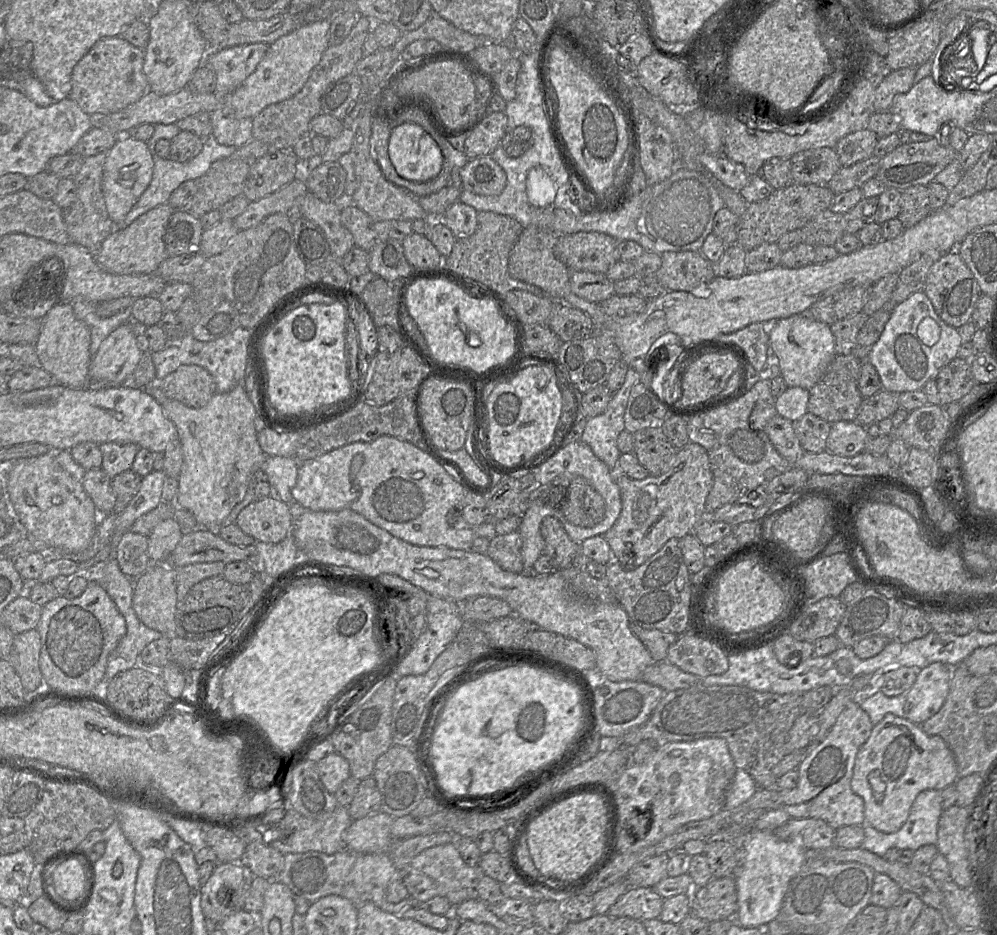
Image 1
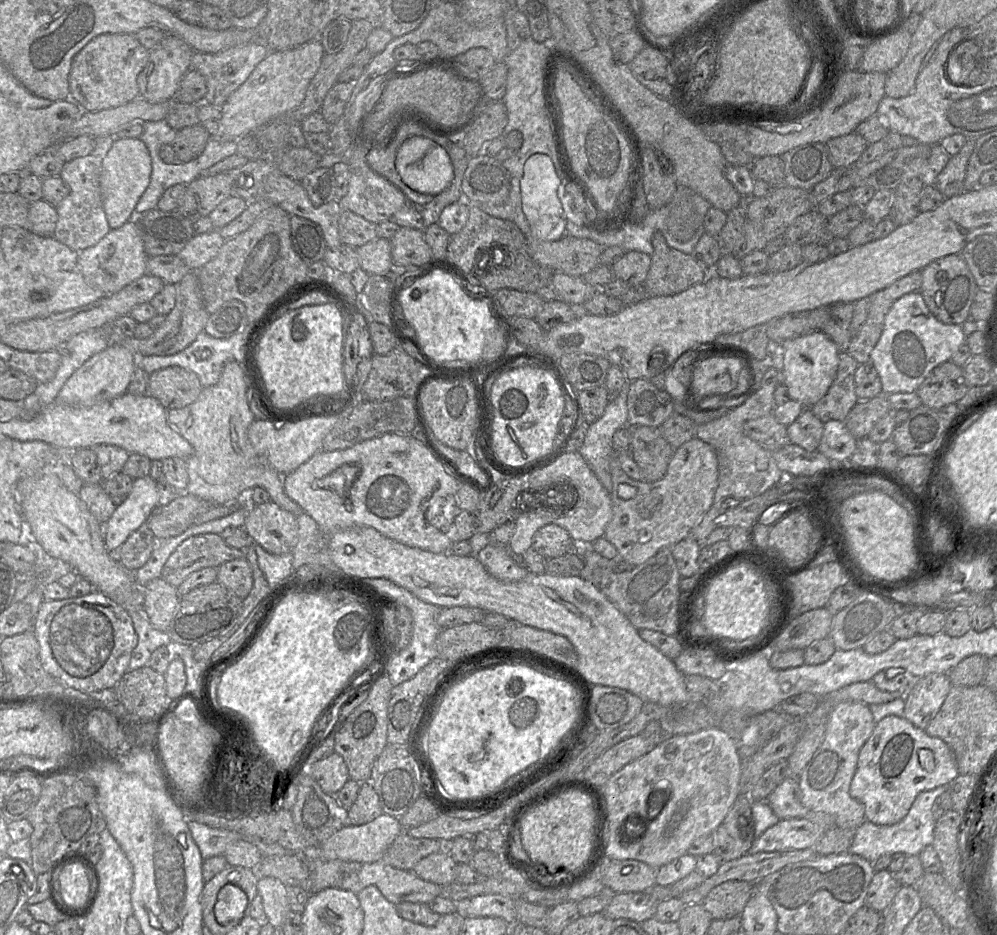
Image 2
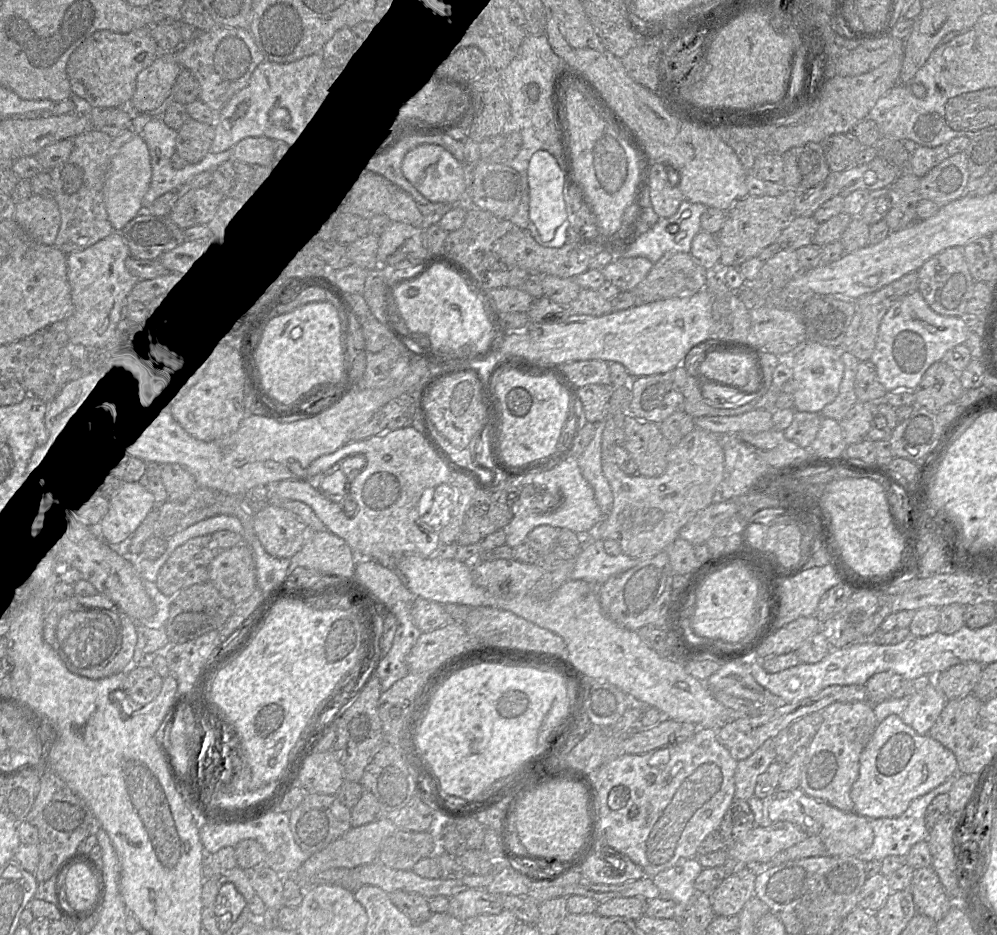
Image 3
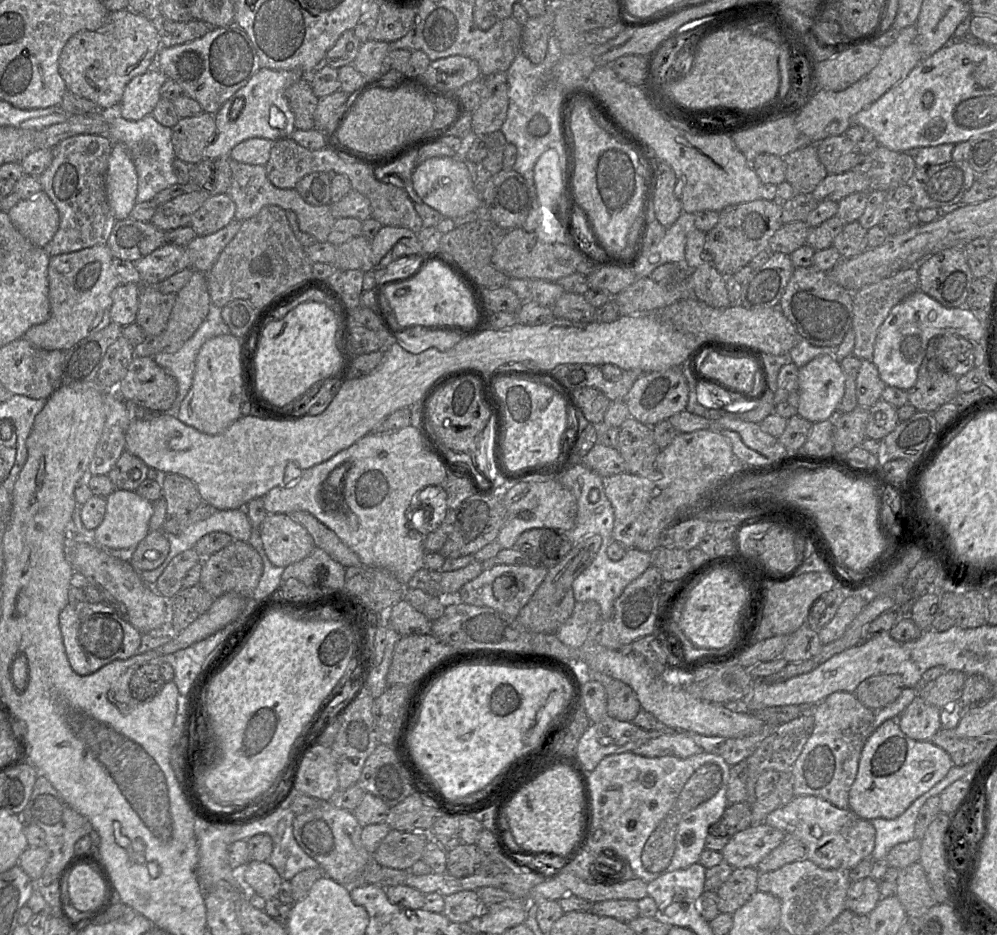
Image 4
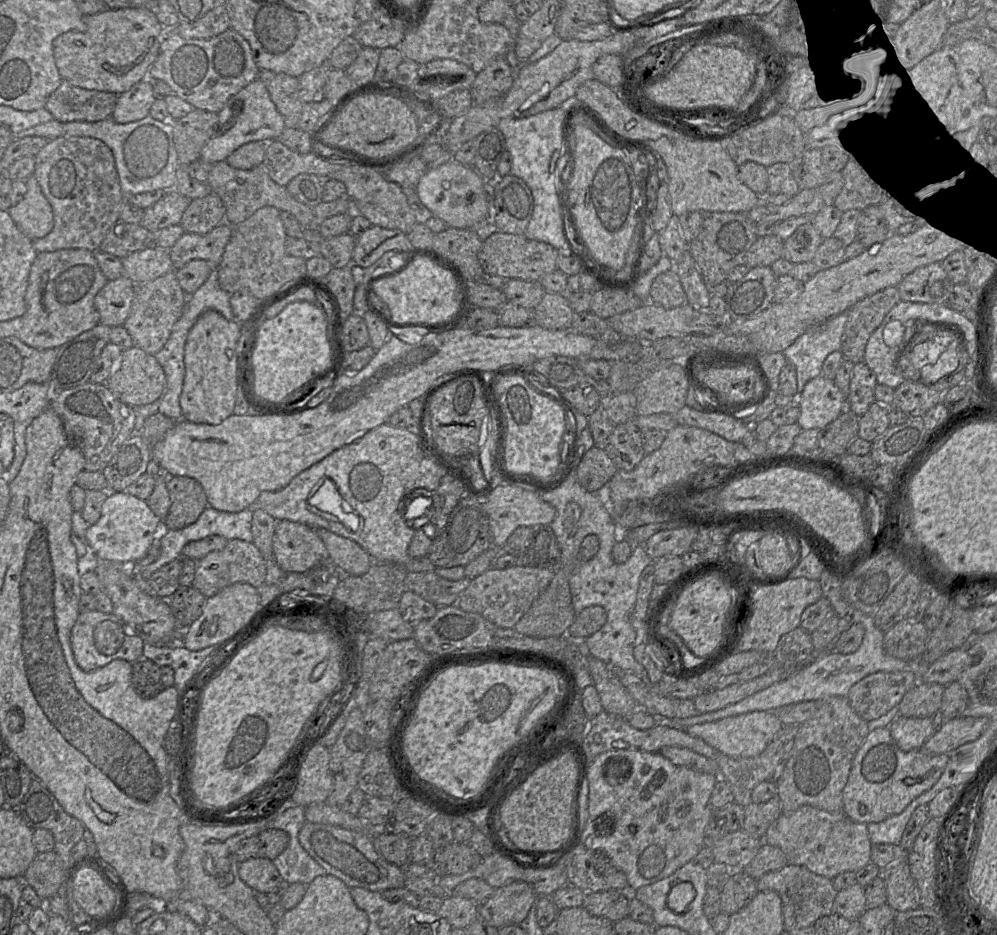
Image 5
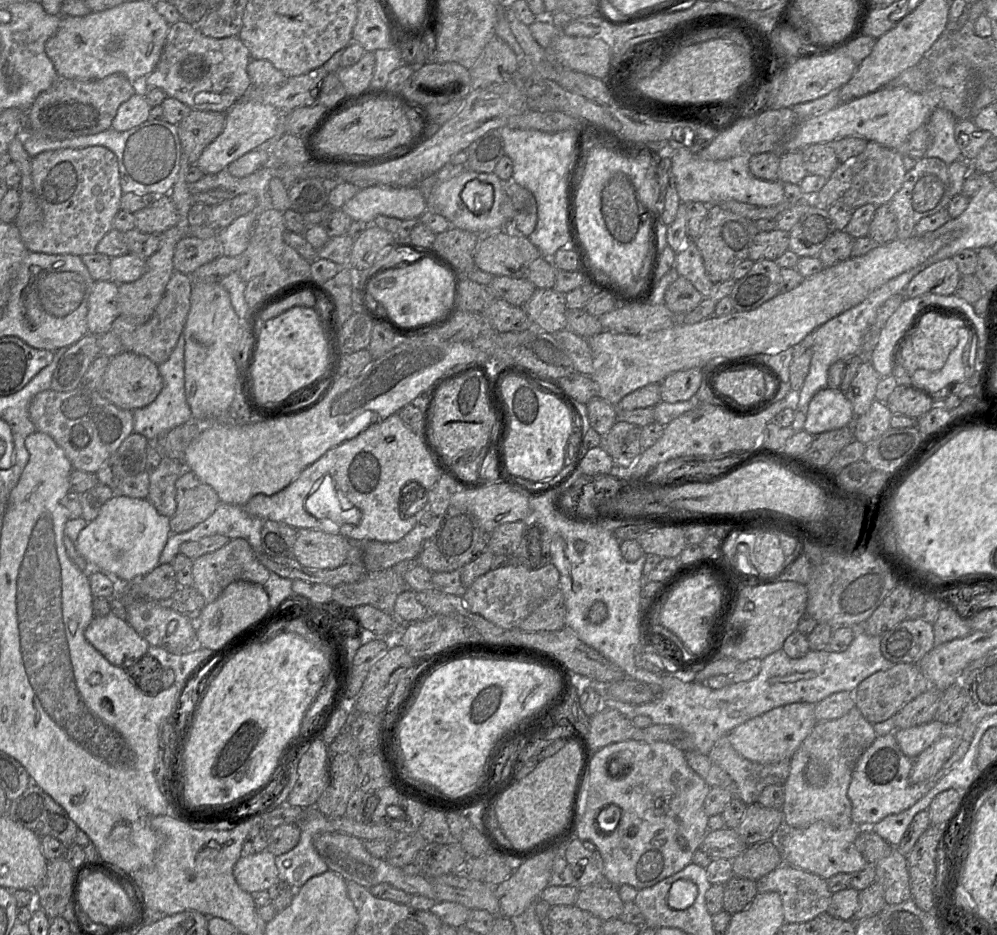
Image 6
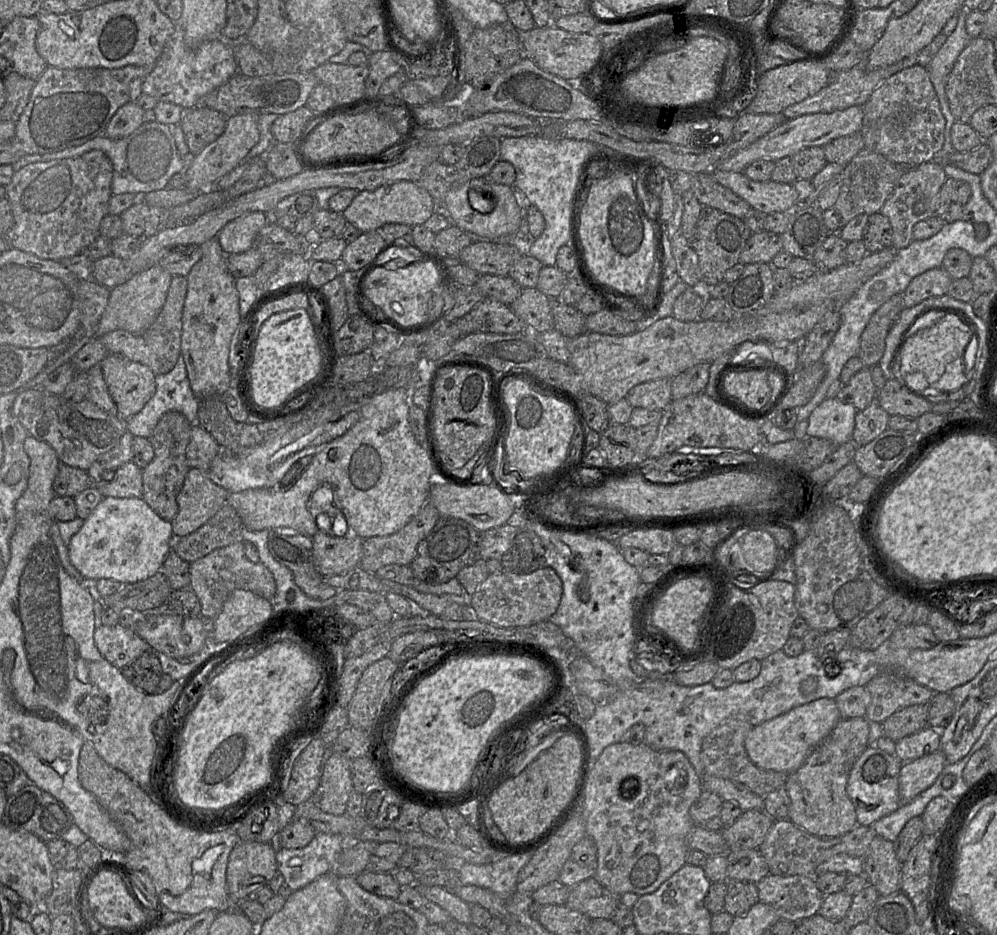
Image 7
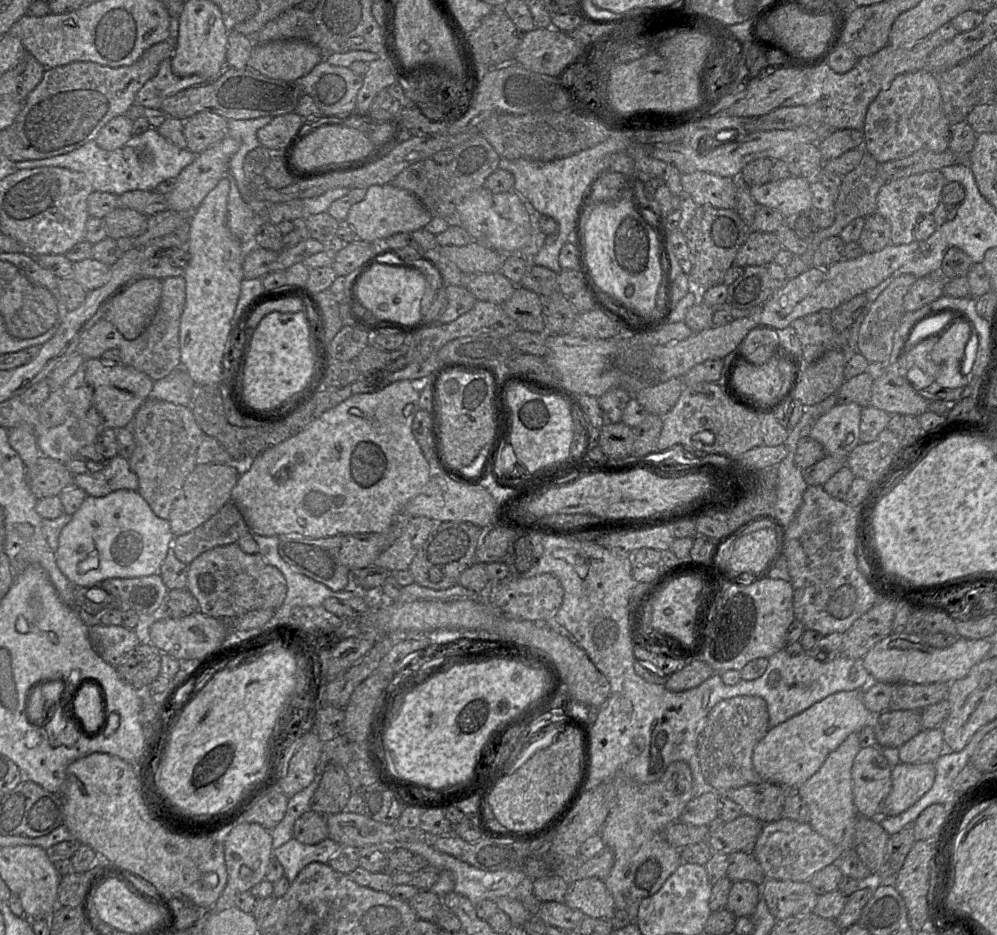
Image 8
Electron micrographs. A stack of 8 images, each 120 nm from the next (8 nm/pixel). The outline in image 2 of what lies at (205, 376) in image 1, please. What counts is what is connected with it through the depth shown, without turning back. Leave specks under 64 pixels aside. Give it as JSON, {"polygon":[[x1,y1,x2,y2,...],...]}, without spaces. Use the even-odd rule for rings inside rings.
{"polygon":[[170,366,150,374,146,394,157,399,166,409,178,409,195,402,202,390,194,372]]}

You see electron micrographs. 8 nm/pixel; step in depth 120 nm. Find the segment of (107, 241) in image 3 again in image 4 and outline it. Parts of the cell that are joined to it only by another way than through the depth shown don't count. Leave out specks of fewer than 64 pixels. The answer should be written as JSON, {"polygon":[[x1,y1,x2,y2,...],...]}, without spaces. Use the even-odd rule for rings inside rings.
{"polygon":[[107,244,52,256,48,265,50,318,29,328,23,338,40,349,66,351,108,326,112,322,111,294,122,283,113,268,113,259]]}

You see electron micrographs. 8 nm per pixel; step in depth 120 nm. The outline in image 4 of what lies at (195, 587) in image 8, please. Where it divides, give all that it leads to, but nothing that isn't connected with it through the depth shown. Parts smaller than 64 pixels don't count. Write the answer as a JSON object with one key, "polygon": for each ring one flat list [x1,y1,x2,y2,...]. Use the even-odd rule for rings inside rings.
{"polygon":[[234,540,209,557,202,558,201,561,202,571,199,585,214,598,234,593,250,599,263,573,263,562,259,553,248,542,238,540]]}

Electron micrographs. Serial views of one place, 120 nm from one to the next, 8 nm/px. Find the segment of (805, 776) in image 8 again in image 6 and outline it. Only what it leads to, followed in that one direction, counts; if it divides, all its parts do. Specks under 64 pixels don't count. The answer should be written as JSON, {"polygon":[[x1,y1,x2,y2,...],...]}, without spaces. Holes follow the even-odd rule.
{"polygon":[[792,703,774,708,731,730,727,736,733,748,745,759,760,764,791,759,817,723,815,704]]}

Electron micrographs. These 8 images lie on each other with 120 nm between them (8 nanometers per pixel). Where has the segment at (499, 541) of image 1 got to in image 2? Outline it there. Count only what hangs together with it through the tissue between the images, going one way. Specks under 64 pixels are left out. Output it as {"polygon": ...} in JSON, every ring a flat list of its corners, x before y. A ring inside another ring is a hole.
{"polygon":[[488,544,476,557,490,575,504,582,521,581,530,574,524,565,513,560,508,546]]}

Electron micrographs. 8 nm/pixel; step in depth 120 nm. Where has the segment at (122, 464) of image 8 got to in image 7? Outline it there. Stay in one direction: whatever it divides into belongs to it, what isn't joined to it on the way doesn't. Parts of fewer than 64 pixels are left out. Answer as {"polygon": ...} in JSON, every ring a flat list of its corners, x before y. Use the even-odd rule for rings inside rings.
{"polygon":[[133,461,120,466,111,481,93,483,103,497,142,498,142,471]]}

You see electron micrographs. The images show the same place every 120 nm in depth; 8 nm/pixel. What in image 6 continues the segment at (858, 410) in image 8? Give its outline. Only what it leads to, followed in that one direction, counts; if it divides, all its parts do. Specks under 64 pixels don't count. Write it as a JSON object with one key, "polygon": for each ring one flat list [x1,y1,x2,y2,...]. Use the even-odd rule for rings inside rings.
{"polygon":[[828,387,818,391,808,404,804,431,811,435,852,425,852,404,840,389]]}

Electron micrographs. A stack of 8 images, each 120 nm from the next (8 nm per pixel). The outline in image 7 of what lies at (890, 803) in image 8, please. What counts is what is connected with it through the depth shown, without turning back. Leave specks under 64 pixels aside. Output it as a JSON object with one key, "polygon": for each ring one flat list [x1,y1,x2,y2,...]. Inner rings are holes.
{"polygon":[[941,750,911,762,902,762,898,777,902,802,908,803,932,786,946,763,946,757]]}

